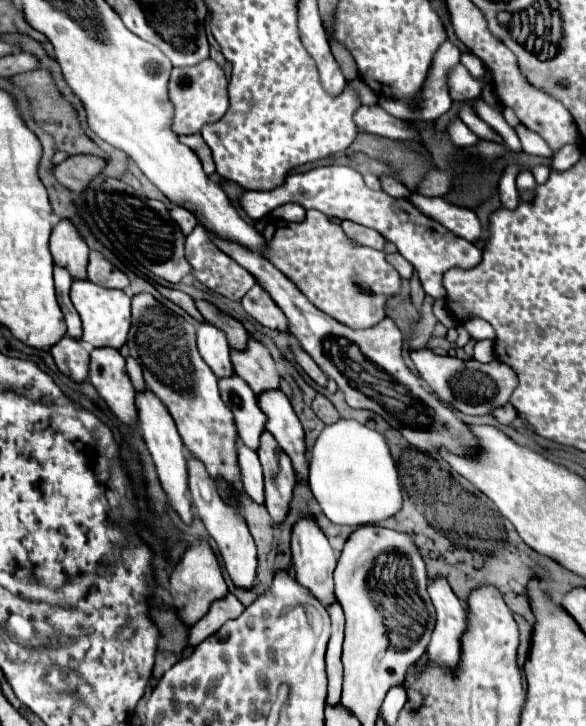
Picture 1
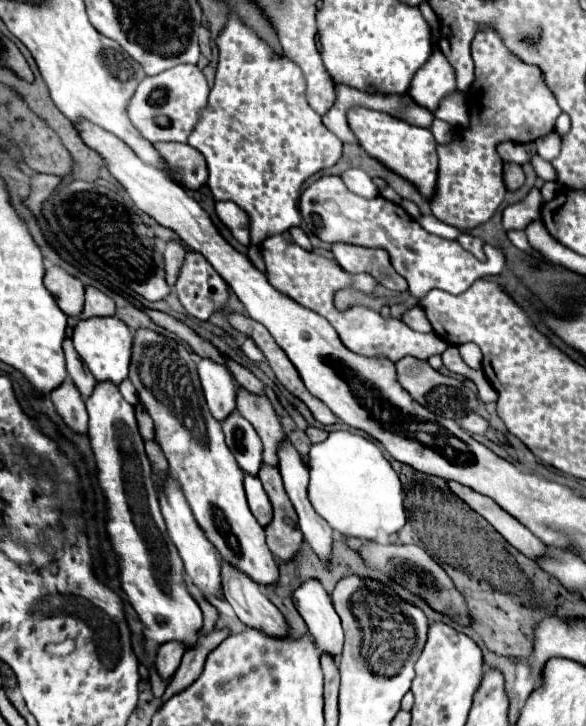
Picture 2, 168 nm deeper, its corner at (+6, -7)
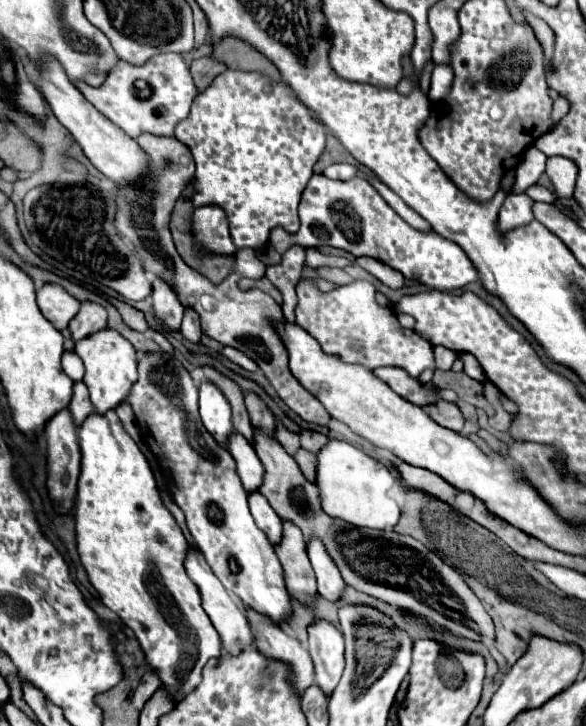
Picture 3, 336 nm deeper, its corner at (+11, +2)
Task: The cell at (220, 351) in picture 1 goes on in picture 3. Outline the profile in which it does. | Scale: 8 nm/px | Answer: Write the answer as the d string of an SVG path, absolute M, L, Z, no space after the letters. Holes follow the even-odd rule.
M211 383L199 385L199 415L213 439L217 439L217 443L227 449L227 441L233 433L231 407L221 391Z

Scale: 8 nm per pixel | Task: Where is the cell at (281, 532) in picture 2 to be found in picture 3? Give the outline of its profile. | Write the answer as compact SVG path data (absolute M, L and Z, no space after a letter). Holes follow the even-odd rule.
M285 521L283 541L275 545L275 553L281 561L289 595L301 605L313 603L313 595L317 595L317 583L303 545L303 535L293 523Z

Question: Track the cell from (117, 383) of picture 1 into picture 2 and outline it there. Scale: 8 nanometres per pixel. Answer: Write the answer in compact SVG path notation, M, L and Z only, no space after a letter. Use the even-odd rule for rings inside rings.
M96 384L90 398L86 400L86 410L90 414L88 422L88 436L92 442L92 450L98 464L98 482L104 490L106 504L108 504L108 534L112 540L112 546L120 558L120 584L126 594L126 600L132 604L132 608L138 612L142 624L144 624L144 636L164 644L168 640L180 640L192 646L198 638L198 630L202 628L202 610L196 604L196 600L186 592L182 586L184 580L184 566L178 556L178 550L168 538L164 518L160 514L158 496L152 480L152 468L150 460L144 452L144 440L138 432L138 424L134 418L134 408L122 398L116 384Z

